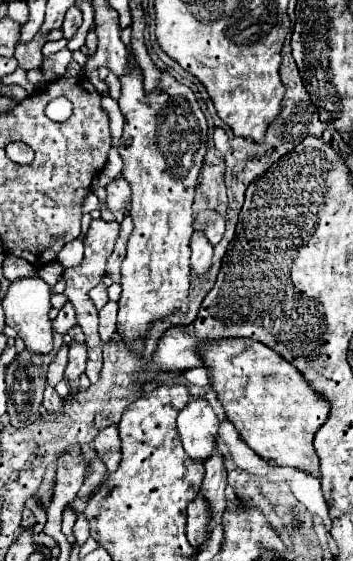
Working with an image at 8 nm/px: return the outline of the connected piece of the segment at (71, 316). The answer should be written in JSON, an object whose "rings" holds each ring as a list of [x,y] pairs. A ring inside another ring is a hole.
{"rings":[[[67,303],[61,311],[59,311],[59,315],[53,319],[53,329],[57,331],[57,333],[61,333],[61,335],[65,335],[71,327],[75,327],[77,323],[75,323],[75,311],[73,311],[73,307],[71,307],[71,303]]]}

